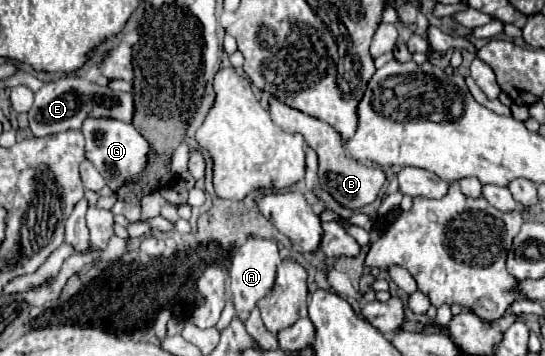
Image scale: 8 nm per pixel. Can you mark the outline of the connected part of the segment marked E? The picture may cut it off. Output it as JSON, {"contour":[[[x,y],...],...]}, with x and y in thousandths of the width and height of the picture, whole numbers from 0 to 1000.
{"contour":[[[112,213],[105,225],[83,230],[64,264],[64,292],[53,309],[53,360],[61,382],[79,388],[90,376],[108,376],[130,360],[149,360],[160,326],[204,326],[226,343],[240,343],[244,326],[244,270],[237,258],[207,258],[196,242],[160,230],[149,213]]]}

